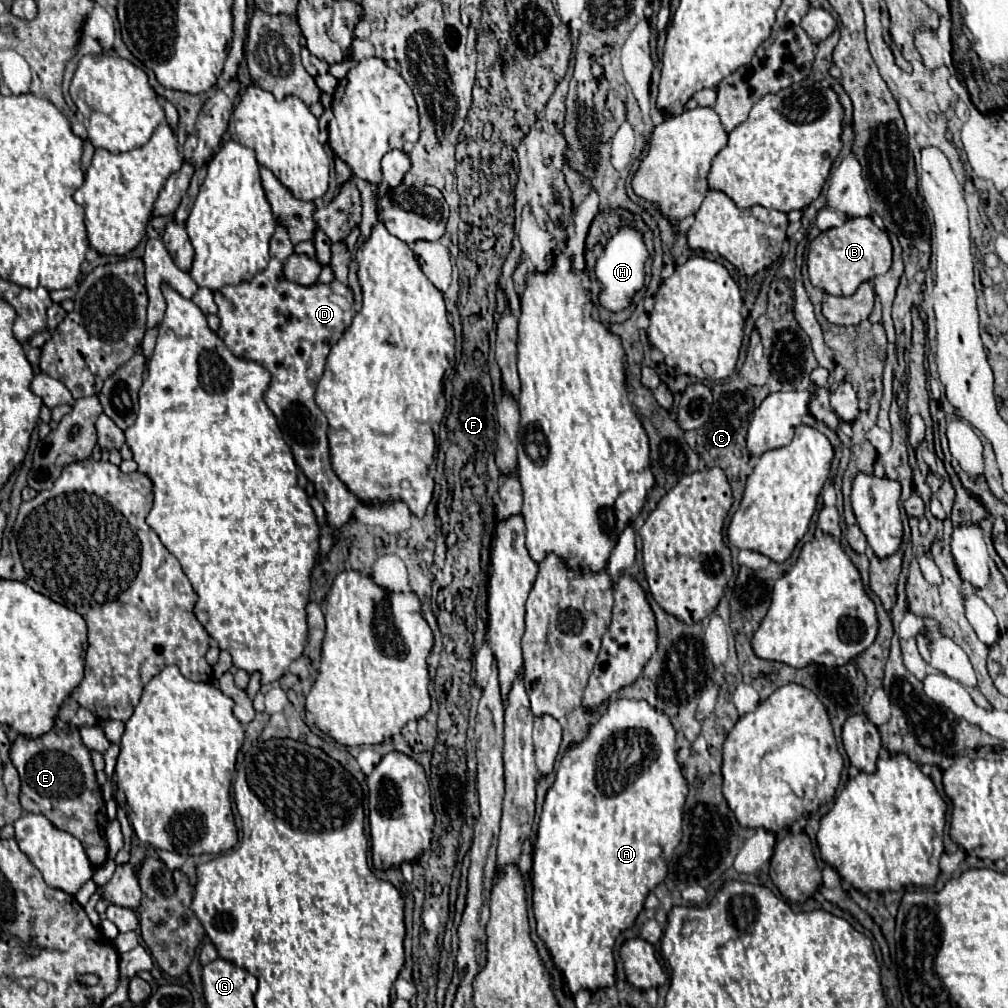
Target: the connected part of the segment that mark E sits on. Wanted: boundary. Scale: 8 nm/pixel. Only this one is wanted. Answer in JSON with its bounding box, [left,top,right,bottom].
[10,720,108,868]

